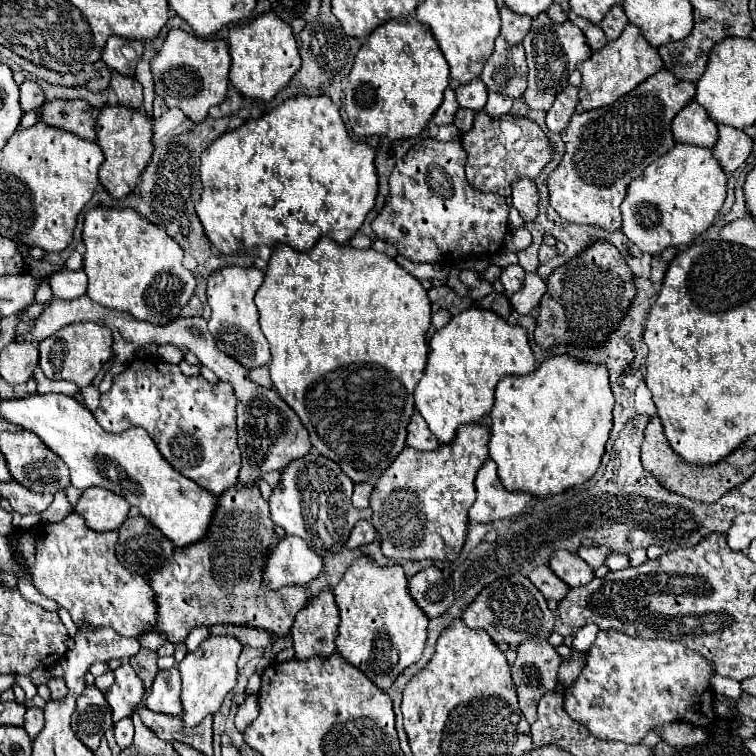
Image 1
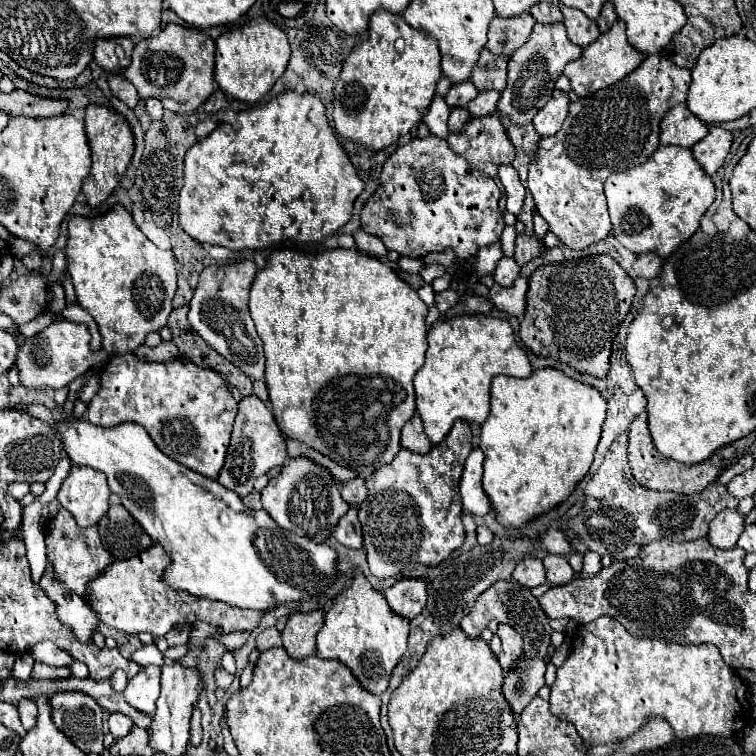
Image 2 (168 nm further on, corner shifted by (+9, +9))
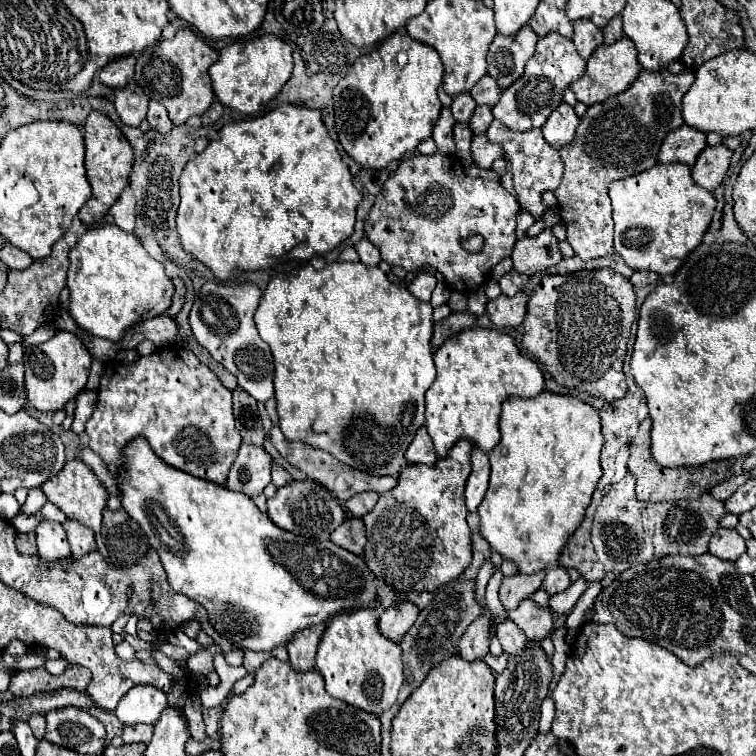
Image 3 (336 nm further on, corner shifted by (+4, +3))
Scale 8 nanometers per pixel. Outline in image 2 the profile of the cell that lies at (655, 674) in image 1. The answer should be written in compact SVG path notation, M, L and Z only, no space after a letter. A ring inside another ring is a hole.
M603 615L603 617L597 617L595 621L591 623L585 623L585 625L579 625L575 635L573 635L573 641L571 641L571 655L567 657L567 661L563 663L561 669L557 669L557 679L551 687L551 713L563 721L569 721L577 727L579 735L589 743L589 745L599 745L599 743L609 743L609 741L615 741L615 739L625 739L625 737L631 737L645 721L645 717L649 715L659 715L663 719L667 719L677 735L677 739L691 739L691 737L697 737L697 735L713 735L713 737L729 737L731 733L739 731L745 727L745 717L749 721L751 717L751 705L747 703L747 697L745 697L745 683L743 679L737 675L735 669L729 669L719 651L713 647L713 645L679 645L679 643L669 643L669 641L663 641L663 639L647 639L647 637L635 637L631 635L617 619L609 617L609 615Z

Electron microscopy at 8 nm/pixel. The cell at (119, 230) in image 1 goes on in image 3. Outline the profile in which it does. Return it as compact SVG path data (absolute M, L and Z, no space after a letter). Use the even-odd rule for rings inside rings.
M102 225L96 229L88 229L78 239L78 243L70 249L70 269L66 287L70 291L70 317L84 331L96 337L110 339L114 343L118 343L134 323L142 323L146 319L166 313L166 309L172 305L174 295L174 285L172 279L164 273L164 263L152 259L148 251L142 247L142 243L132 233L122 231L118 225Z

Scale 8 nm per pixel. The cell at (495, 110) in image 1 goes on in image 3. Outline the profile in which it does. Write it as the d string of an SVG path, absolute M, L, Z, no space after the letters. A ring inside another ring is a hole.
M480 105L480 107L476 107L476 111L474 111L472 119L468 121L468 125L470 125L470 129L472 129L474 135L482 135L482 133L486 133L488 125L492 123L492 119L494 117L492 117L490 107L488 105Z

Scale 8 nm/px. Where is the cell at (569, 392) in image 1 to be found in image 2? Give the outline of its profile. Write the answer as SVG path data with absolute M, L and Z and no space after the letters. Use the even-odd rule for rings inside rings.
M553 367L535 369L527 379L497 375L491 381L491 411L487 421L481 425L479 449L485 453L483 489L499 523L521 527L569 497L573 487L585 477L593 463L601 425L605 421L605 407L607 401L595 387L575 381L561 369Z

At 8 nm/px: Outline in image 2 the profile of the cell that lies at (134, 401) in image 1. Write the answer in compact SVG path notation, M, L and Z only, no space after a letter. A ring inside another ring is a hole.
M127 353L111 357L101 371L101 385L87 405L85 419L101 427L115 427L125 421L139 423L165 455L203 477L217 479L225 463L235 415L237 401L211 369L201 369L185 357L157 363Z

